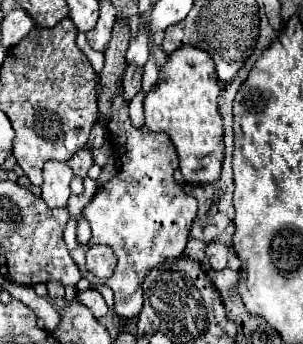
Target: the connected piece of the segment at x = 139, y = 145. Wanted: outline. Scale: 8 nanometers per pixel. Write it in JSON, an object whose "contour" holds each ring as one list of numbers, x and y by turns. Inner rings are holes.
{"contour":[[116,94,112,100,112,118,108,122,108,140,110,144,116,148,116,152,120,154,122,166,120,166,117,174,114,174,92,198,90,204,84,206,82,216,92,224,92,238,88,244,80,244,76,240,76,218,70,218,64,230,64,242,68,246,70,256,74,258,74,262,78,264,82,276,88,282,98,282,98,284,106,284,112,288,114,292,114,310,120,318,134,318,138,316,138,312,142,310,142,282,146,278,146,274,156,268,160,262,164,262,166,258,174,256,182,256,184,248,186,248,186,240,192,228,192,220,196,218,196,210,198,210,198,202,196,198,188,196,182,192,182,188,174,182,174,170,178,168,178,156,176,156,176,148,170,140,170,136,166,136,166,132,150,132,146,126,142,128,134,128,130,122,130,114,128,114,128,100,124,98,124,94],[94,244,106,244,114,250,114,254,118,256,118,264,116,270,110,278,96,278,94,274,90,274,86,270,86,252,90,246]]}

